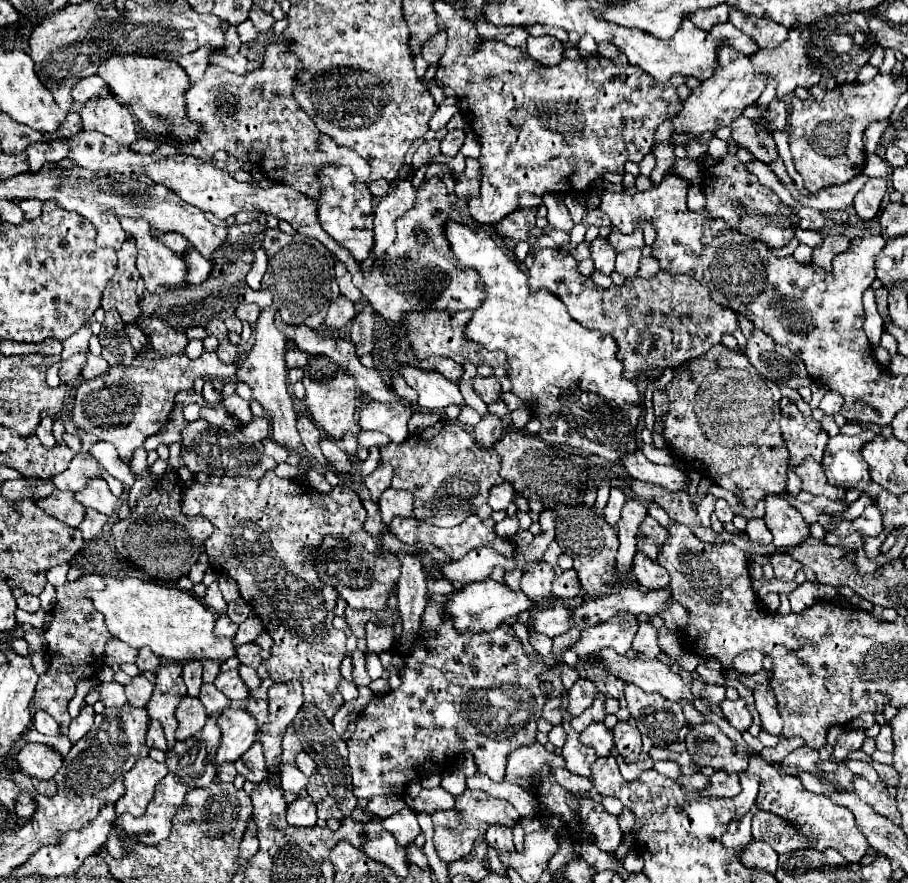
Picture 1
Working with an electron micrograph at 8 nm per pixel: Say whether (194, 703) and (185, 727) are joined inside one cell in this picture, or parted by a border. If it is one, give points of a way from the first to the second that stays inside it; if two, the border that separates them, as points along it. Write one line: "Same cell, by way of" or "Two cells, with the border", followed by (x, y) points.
Same cell, by way of (194, 718)

